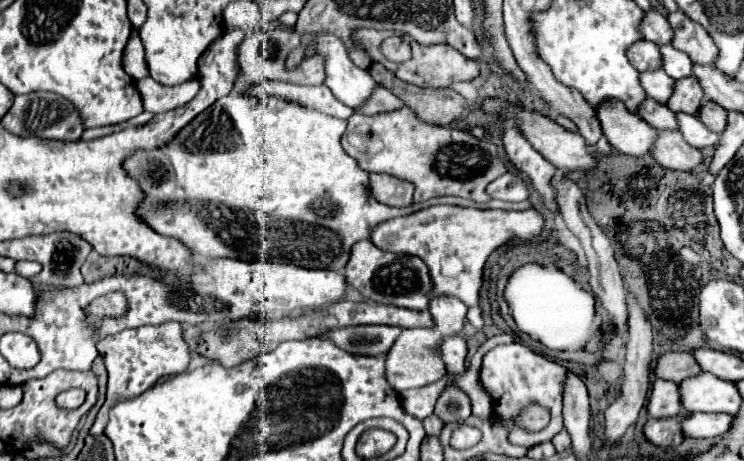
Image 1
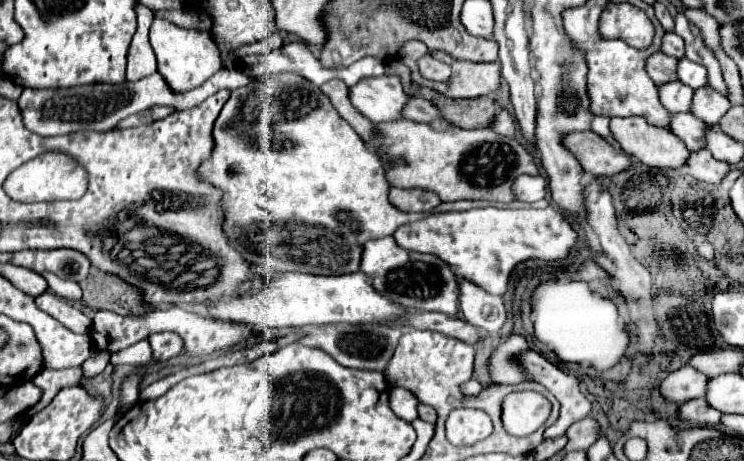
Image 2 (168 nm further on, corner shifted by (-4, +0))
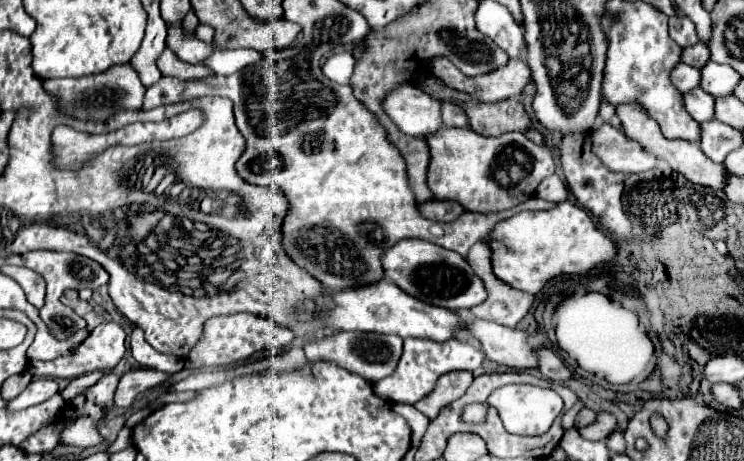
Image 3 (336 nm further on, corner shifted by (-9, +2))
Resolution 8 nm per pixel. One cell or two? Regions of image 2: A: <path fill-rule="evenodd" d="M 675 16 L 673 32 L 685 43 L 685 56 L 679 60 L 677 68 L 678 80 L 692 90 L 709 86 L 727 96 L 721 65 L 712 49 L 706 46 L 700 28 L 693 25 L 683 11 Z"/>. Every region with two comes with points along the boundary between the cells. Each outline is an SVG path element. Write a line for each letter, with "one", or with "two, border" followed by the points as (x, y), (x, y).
A: two, border (685, 56), (701, 64), (706, 69), (709, 85)

